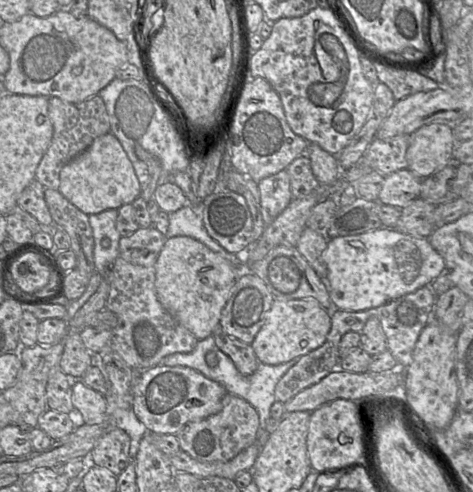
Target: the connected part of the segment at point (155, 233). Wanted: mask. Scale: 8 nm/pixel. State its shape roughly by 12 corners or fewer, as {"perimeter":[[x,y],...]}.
{"perimeter":[[153,226],[120,238],[119,257],[154,267],[166,236]]}

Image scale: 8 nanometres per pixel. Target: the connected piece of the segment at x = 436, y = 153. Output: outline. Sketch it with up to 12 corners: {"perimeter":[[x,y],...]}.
{"perimeter":[[452,125],[409,135],[407,169],[421,179],[453,158]]}

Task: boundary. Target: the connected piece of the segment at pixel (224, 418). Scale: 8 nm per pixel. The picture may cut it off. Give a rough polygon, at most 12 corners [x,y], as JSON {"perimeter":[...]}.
{"perimeter":[[228,393],[222,409],[176,434],[202,462],[258,442],[257,410]]}

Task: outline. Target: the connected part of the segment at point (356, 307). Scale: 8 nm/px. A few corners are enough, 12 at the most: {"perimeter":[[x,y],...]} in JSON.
{"perimeter":[[328,239],[334,309],[382,306],[445,273],[428,239]]}

